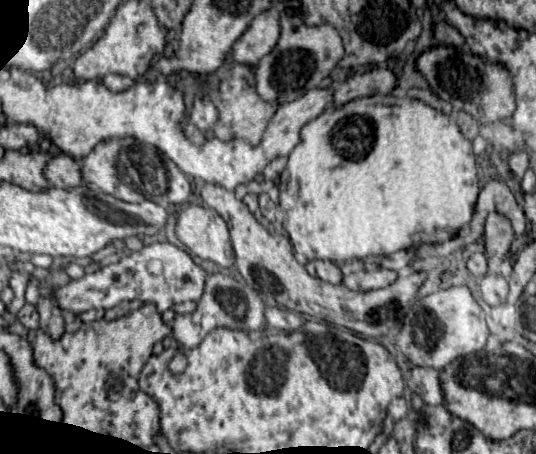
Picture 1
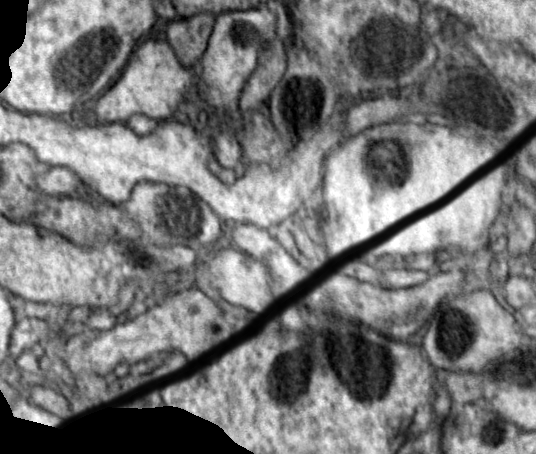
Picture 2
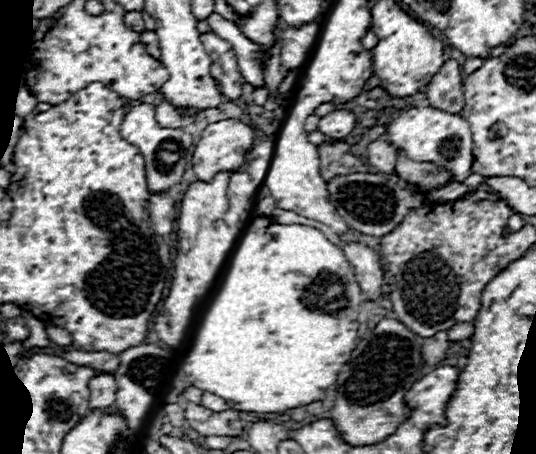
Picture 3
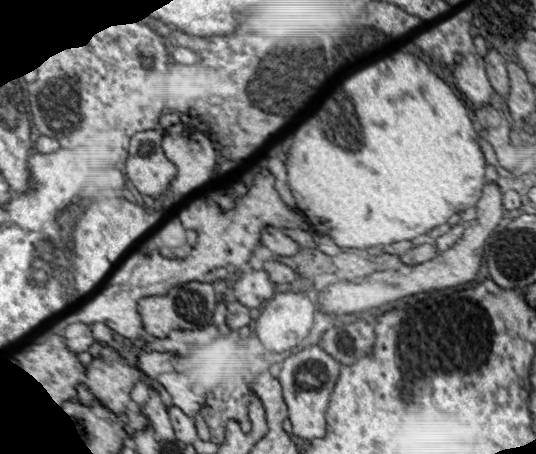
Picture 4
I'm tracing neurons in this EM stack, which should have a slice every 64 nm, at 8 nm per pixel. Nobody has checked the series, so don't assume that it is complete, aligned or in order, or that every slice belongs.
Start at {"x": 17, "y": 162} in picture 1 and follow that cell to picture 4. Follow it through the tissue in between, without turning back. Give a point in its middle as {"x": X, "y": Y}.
{"x": 187, "y": 381}

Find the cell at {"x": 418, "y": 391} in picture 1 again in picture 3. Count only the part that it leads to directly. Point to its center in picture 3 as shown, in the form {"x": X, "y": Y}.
{"x": 104, "y": 386}

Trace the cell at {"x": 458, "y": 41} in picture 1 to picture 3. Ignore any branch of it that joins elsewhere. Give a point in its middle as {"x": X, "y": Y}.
{"x": 435, "y": 346}

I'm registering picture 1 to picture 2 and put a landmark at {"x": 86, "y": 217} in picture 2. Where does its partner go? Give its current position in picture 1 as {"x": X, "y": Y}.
{"x": 46, "y": 171}

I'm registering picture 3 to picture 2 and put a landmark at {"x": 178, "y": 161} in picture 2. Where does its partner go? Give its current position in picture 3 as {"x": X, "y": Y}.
{"x": 332, "y": 77}

